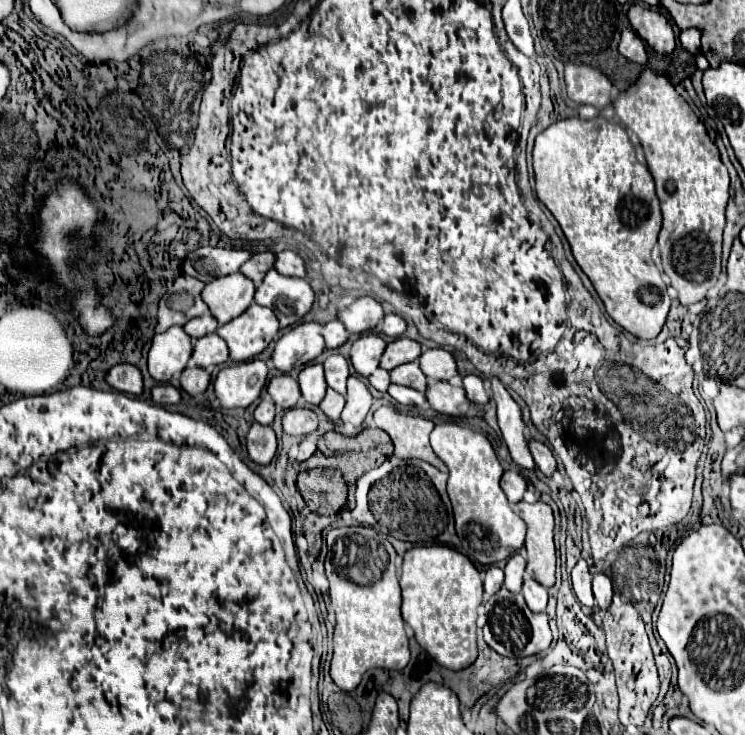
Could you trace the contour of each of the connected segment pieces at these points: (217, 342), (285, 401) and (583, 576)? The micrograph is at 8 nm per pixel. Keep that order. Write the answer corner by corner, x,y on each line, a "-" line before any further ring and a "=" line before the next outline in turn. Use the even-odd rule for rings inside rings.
210,333
210,335
204,335
204,337
194,341
192,363
198,367
204,367
204,369
210,369
210,367
216,367
220,363
226,363
230,357
228,353
230,351
228,351
226,341
222,341
220,335
=
288,373
270,379
268,393
272,395
274,403
278,407
282,407
282,409
292,409
298,403
298,399
302,397
298,381
292,375
288,375
=
581,557
572,569
572,588
580,603
586,607
594,607
594,595
590,585
592,579
593,574
590,573
589,565

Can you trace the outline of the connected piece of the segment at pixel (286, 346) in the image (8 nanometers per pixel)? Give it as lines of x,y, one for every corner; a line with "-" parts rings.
300,323
288,329
276,343
272,363
280,371
306,365
324,351
324,337
320,323

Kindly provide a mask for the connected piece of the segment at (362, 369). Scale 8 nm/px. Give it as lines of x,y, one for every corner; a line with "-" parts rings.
374,333
354,341
350,347
350,361
354,369
360,375
370,377
380,367
380,357
384,355
384,347
386,347
386,341

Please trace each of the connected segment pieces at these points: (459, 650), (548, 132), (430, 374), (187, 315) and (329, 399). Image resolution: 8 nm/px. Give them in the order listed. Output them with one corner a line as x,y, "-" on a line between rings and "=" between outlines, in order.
412,547
402,565
402,617
414,629
416,641
442,667
460,671
472,665
478,656
477,608
484,593
480,571
468,557
446,547
=
602,115
596,119
560,119
536,137
532,157
536,195
560,223
576,263
592,281
606,307
606,313
630,335
638,339
654,339
664,327
670,309
670,297
664,289
666,285
650,257
662,227
662,213
654,179
648,167
636,159
636,151
624,127
620,127
616,121
608,121
=
426,349
420,357
420,365
424,369
424,375
430,381
450,381
454,377
460,377
456,359
446,349
=
182,273
158,305
156,333
164,333
172,325
186,325
190,319
208,313
208,305
202,299
204,283
=
328,389
324,401
320,403
320,409
326,413
328,419
338,421
338,419
340,419
340,413
342,413
342,409
344,409
344,405
346,405
346,397
340,395
340,393
336,393
334,389

